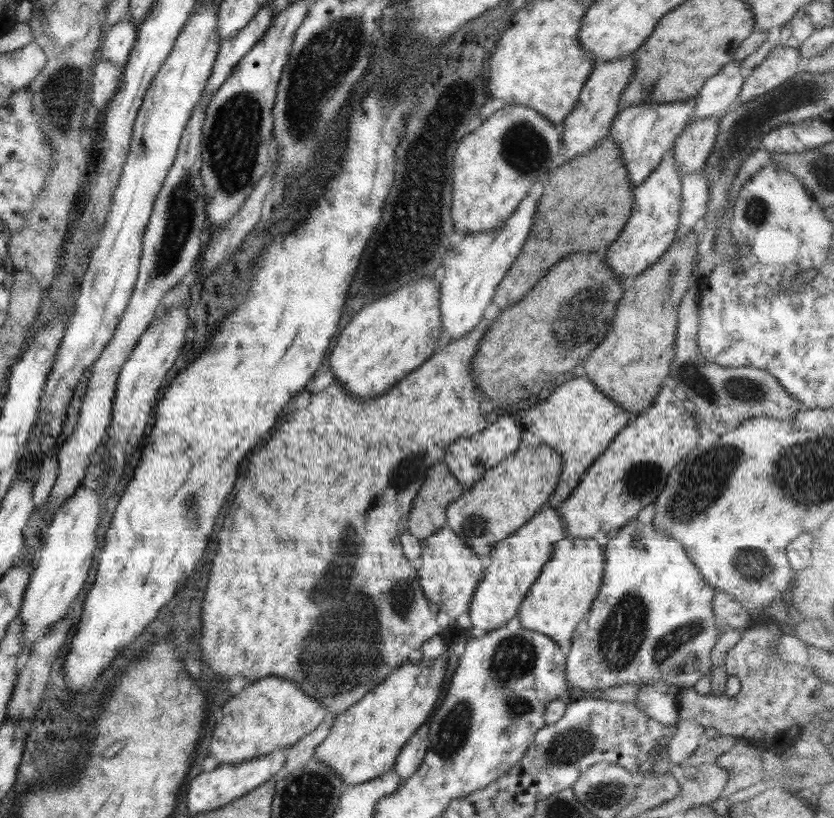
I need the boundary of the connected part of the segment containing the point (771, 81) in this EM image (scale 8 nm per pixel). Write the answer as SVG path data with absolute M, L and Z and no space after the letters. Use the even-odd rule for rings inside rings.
M777 44L753 70L753 73L744 79L738 96L739 102L743 103L767 93L798 74L798 62L801 57L799 49Z

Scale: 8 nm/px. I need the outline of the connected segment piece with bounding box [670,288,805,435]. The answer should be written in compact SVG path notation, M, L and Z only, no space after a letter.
M690 289L682 296L677 308L677 331L674 362L670 364L670 376L677 382L676 391L690 406L692 412L700 413L706 431L716 435L734 430L748 418L771 417L790 420L794 414L804 412L804 405L774 379L766 370L742 366L724 367L707 362L698 347L700 295Z

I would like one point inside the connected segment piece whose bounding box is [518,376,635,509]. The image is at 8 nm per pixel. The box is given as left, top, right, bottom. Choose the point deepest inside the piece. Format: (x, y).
(576, 419)

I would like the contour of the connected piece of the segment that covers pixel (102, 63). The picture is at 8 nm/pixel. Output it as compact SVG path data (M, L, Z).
M98 60L93 68L91 80L91 102L99 112L103 113L107 104L118 88L120 78L123 78L124 67L109 60Z

